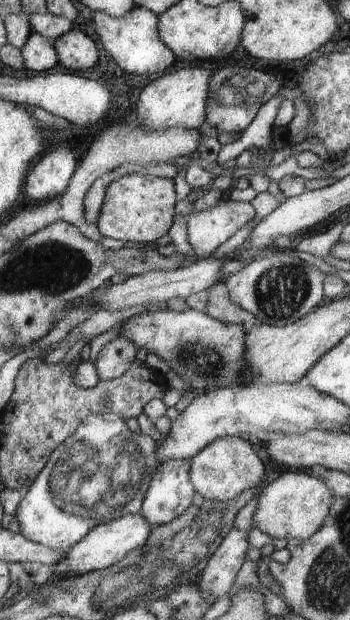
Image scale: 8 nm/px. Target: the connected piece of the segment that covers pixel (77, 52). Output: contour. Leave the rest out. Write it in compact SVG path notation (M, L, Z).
M70 30L53 42L58 61L72 72L84 72L98 60L98 48L92 38L80 30Z

